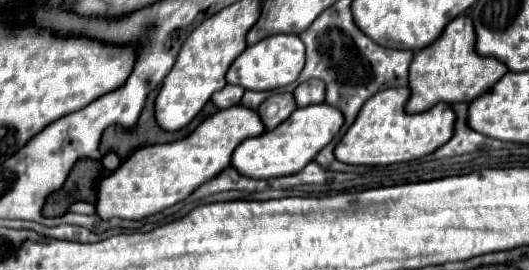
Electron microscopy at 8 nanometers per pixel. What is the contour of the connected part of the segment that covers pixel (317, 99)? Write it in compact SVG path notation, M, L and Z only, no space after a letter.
M319 79L305 81L295 89L293 95L295 95L295 101L297 101L299 107L307 107L307 105L313 105L313 103L323 103L325 101L325 83L319 81Z

